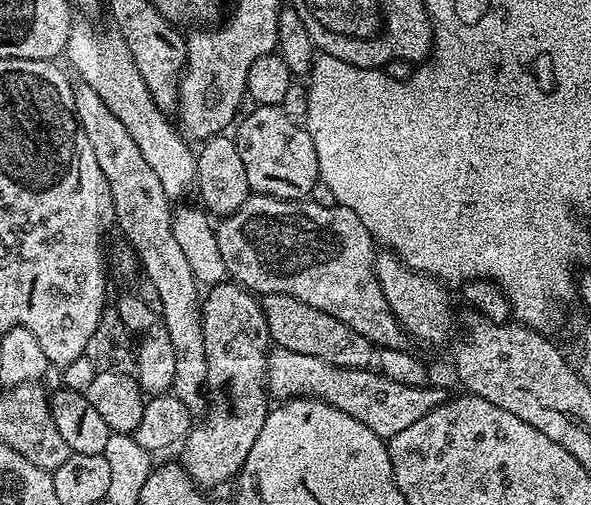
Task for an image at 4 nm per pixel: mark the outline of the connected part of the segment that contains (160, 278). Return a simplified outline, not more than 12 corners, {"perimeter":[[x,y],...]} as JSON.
{"perimeter":[[76,84],[115,225],[162,300],[170,392],[207,411],[201,289],[172,202],[121,119]]}

